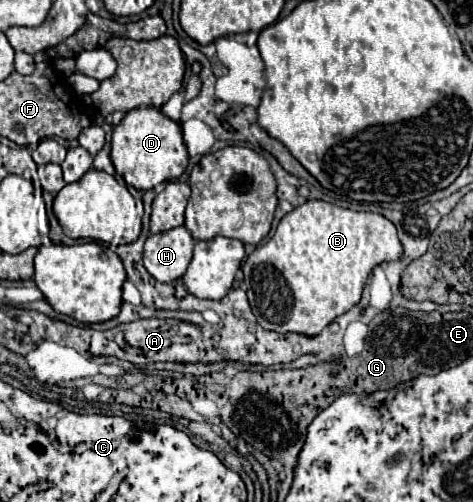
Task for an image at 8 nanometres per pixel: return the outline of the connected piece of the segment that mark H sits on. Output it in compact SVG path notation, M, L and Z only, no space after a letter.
M184 226L154 234L144 244L144 268L158 282L174 282L184 276L192 260L194 238Z

